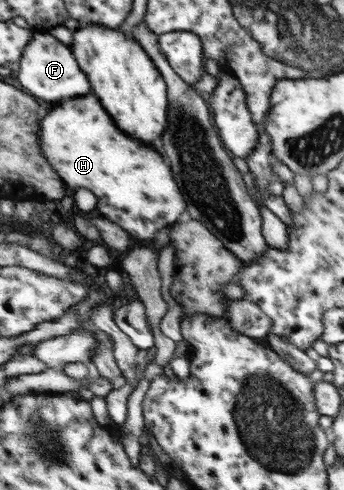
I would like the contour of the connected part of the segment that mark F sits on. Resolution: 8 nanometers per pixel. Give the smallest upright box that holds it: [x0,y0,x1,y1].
[17,30,90,102]

